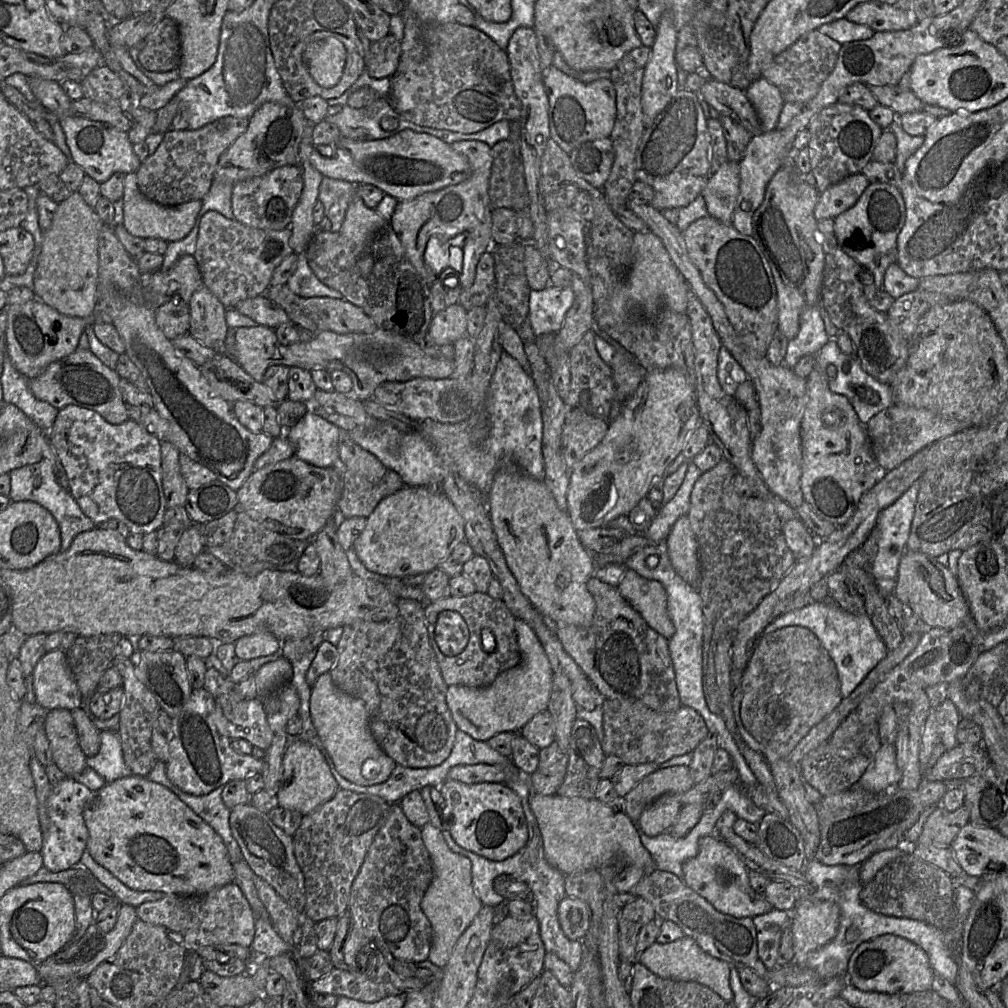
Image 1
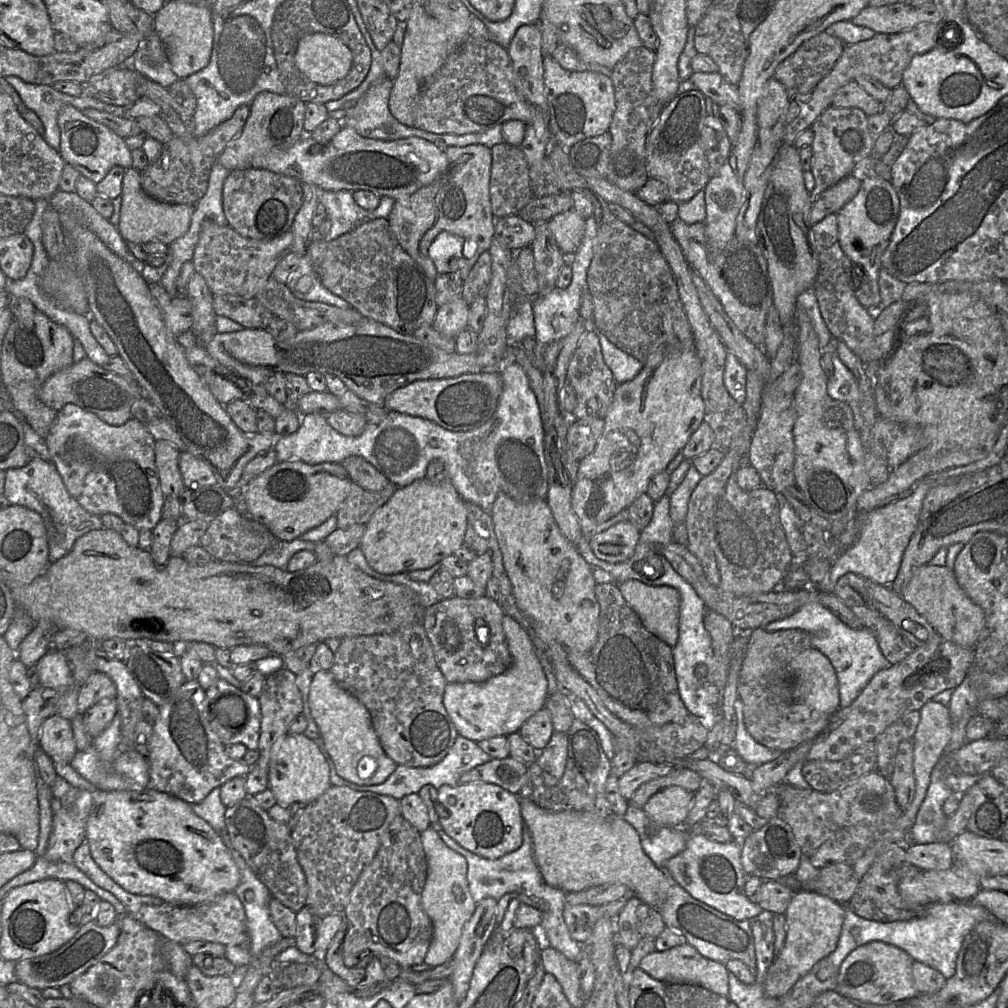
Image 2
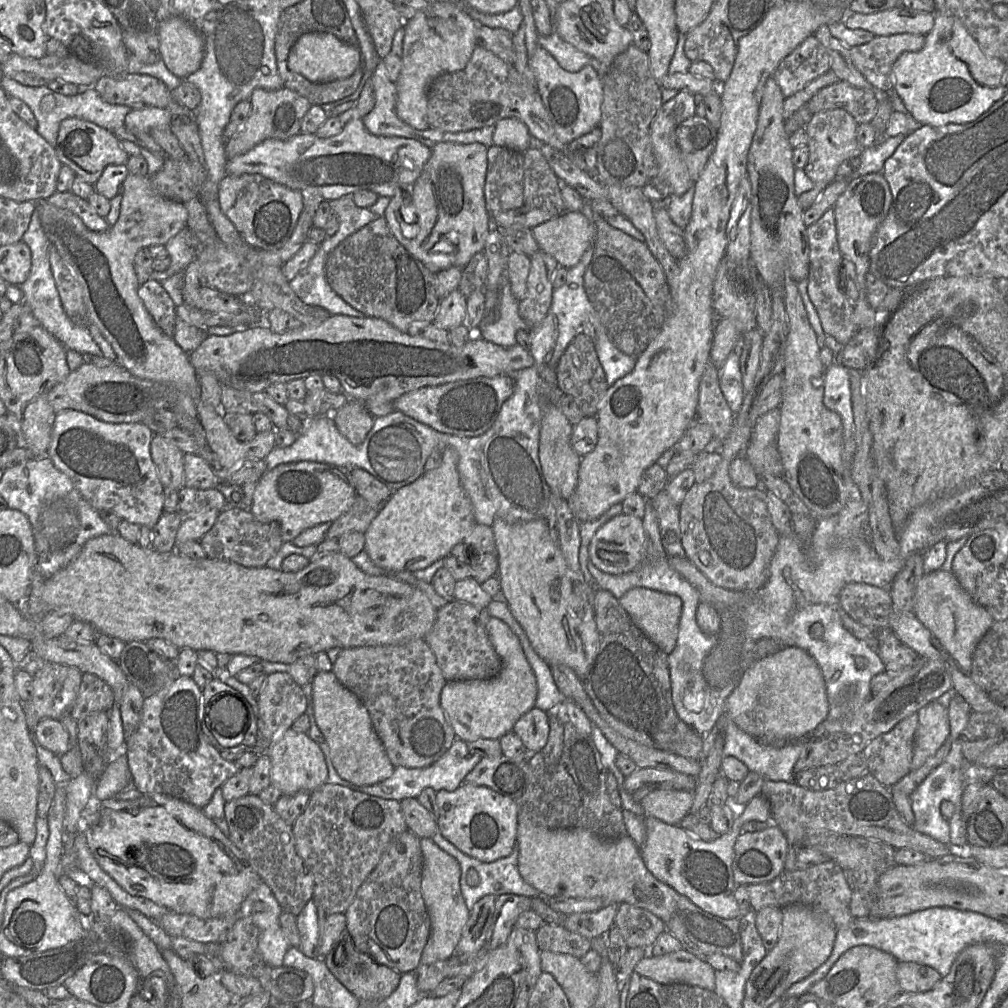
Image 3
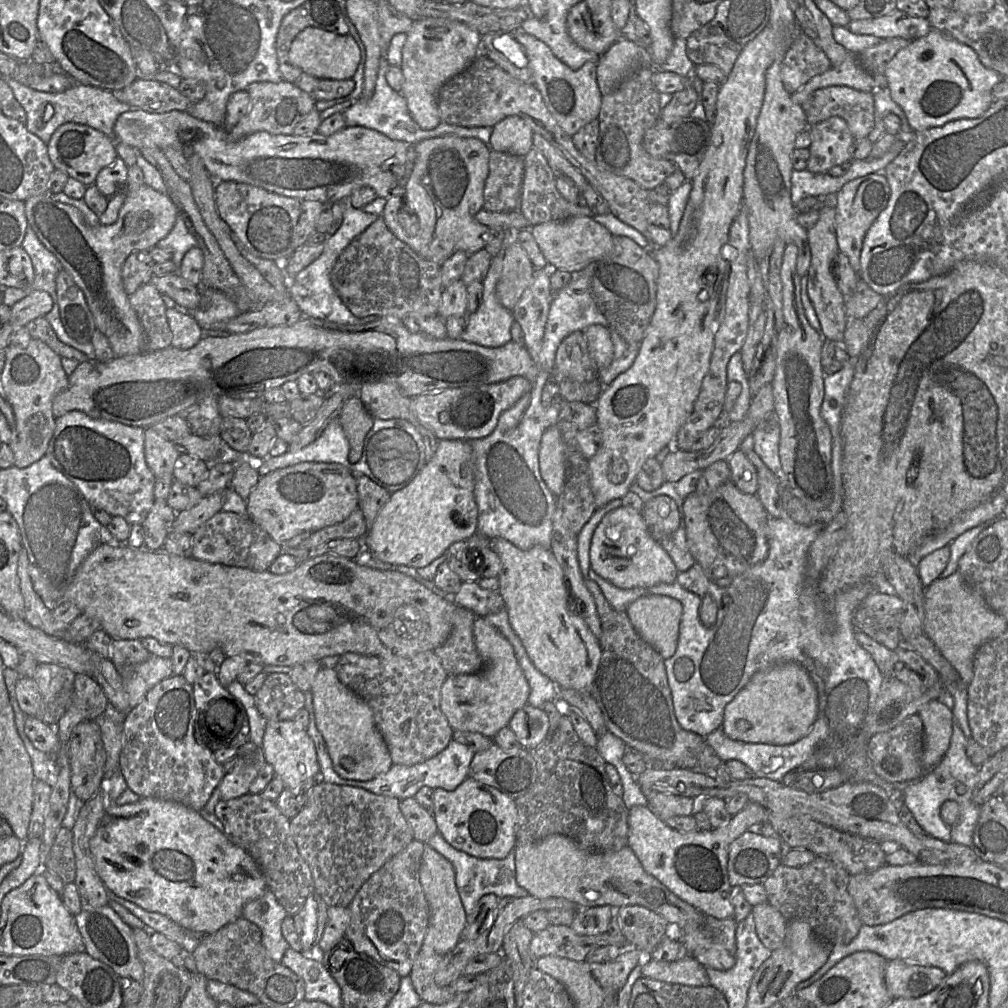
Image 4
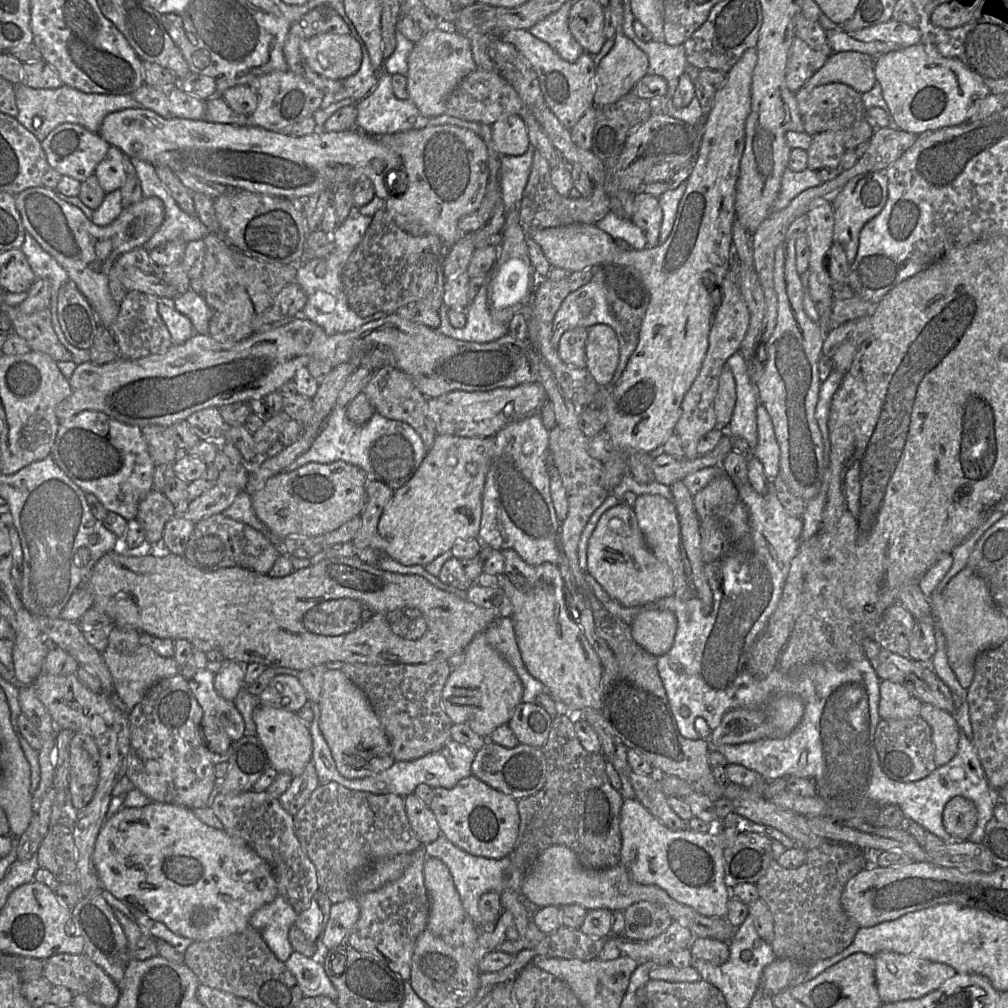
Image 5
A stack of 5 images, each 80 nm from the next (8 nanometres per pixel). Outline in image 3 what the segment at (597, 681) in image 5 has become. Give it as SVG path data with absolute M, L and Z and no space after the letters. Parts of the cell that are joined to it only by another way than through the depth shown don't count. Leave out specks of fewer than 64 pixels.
M545 518L517 523L508 523L502 519L497 519L494 521L492 529L497 551L496 556L498 559L497 578L499 579L501 588L500 596L504 597L505 602L507 603L513 617L525 631L533 650L538 654L541 659L543 659L549 665L566 665L572 668L580 679L584 678L588 673L593 661L595 660L599 649L599 634L597 631L595 611L593 608L595 594L594 589L585 582L582 572L575 573L567 566L561 549L553 540L550 534L549 525Z

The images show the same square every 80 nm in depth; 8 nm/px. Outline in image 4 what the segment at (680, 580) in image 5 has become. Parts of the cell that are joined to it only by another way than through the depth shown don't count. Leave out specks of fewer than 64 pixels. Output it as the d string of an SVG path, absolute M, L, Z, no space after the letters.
M665 495L646 501L641 514L649 532L659 543L668 539L682 525L676 503Z

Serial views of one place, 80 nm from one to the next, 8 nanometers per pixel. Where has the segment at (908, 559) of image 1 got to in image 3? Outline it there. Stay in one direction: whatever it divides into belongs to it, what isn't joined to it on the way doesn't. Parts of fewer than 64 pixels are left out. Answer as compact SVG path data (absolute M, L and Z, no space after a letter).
M942 569L923 574L916 587L913 607L919 621L939 640L953 661L970 674L974 650L993 625L991 614L971 598L952 571Z

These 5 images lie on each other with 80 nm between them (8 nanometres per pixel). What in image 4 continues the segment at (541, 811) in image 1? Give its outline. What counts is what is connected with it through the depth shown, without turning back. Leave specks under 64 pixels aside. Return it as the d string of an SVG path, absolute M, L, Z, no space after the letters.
M553 834L538 842L516 843L514 851L517 884L535 898L564 898L575 903L577 907L585 909L604 905L613 908L643 906L664 917L671 925L671 929L681 928L688 921L698 919L699 914L703 913L680 899L659 880L648 874L628 845L616 852L592 852L570 837Z

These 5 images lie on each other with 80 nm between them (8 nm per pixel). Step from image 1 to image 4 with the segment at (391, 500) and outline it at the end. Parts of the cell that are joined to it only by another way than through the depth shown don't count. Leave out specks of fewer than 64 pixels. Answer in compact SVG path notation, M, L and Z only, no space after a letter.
M439 440L432 459L403 488L391 493L364 537L364 550L383 562L423 568L448 551L450 545L466 541L478 532L478 507L474 496L475 464L469 441Z

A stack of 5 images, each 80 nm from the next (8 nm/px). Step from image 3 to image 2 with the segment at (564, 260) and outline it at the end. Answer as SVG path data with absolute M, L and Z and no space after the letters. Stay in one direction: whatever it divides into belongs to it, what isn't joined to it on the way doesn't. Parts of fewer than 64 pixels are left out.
M573 210L565 211L547 221L548 229L560 251L574 255L582 242L585 219Z

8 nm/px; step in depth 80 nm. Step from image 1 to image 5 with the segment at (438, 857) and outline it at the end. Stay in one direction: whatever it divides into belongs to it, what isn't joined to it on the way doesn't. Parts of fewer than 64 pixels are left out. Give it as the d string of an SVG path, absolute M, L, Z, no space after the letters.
M426 856L423 878L429 896L426 929L435 936L448 934L466 915L452 875L440 859Z

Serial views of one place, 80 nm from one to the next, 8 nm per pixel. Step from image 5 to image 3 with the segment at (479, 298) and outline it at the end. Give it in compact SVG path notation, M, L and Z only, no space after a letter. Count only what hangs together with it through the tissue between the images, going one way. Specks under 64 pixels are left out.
M503 275L496 318L493 321L482 321L481 325L475 329L476 335L500 346L517 344L517 331L529 331L528 325L519 315L518 303L519 301L512 294L507 275Z

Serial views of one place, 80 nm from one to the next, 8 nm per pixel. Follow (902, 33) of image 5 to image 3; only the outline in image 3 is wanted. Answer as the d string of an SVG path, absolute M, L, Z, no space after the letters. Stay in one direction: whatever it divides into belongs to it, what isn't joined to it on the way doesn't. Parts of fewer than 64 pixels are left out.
M897 5L894 8L871 13L849 13L844 19L850 29L863 29L875 36L901 33L926 35L935 23L934 12L923 12Z

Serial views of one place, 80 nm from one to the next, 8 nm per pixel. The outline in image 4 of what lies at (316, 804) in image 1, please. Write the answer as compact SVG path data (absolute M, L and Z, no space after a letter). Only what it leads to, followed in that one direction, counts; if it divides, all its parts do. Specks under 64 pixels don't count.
M266 720L262 748L265 760L280 778L285 788L295 788L308 779L319 780L319 763L314 742L305 728L299 727L294 720Z

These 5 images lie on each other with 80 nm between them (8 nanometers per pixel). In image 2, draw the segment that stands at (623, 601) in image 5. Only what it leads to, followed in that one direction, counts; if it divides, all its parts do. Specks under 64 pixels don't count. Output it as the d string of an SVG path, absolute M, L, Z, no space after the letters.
M630 521L619 522L595 534L589 541L593 554L608 563L621 563L634 553L640 531Z

